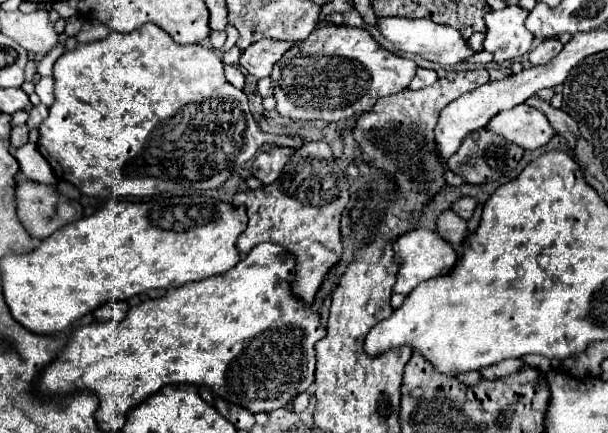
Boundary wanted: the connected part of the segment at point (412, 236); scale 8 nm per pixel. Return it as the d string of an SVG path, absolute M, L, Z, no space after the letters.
M413 229L409 233L403 233L393 247L395 247L395 259L399 263L397 283L393 291L403 295L409 295L421 281L427 281L435 275L449 273L457 261L455 249L447 241L443 241L435 231L429 231L429 229Z

